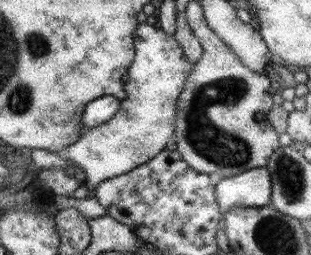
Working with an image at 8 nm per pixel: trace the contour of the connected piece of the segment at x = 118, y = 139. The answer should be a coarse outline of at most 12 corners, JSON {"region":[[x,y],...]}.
{"region":[[140,17],[124,98],[59,152],[101,180],[174,138],[192,70],[179,42]]}

